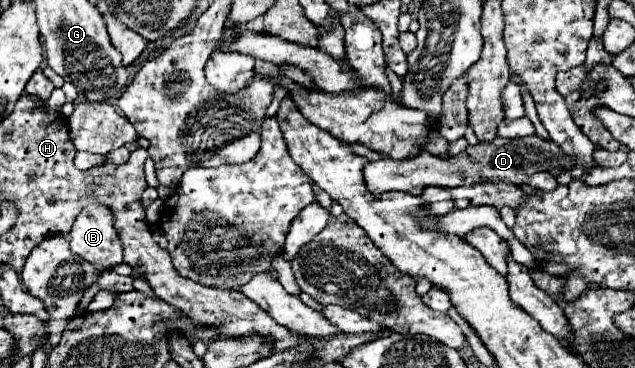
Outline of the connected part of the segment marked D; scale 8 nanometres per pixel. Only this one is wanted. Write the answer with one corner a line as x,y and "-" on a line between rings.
536,134
526,138
494,138
492,142
480,142
476,146
468,146
464,152
460,152
454,158
438,158
430,152
422,152
416,158
408,160
392,160
392,158
380,158
378,162
370,162
364,168
366,186
374,196
380,196
388,190
400,190
414,196
420,196
424,188
428,186
440,186
440,188
456,188
456,186
470,186
474,182
506,182
524,186
528,184
528,178
536,172
550,172
554,178
560,176
564,170
576,168
558,146
550,140
542,140

